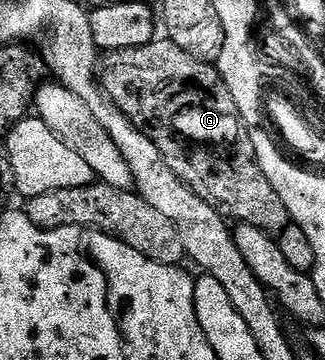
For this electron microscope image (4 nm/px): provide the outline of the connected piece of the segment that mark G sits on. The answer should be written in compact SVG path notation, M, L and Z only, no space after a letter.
M156 37L149 45L137 49L121 49L110 52L102 60L97 82L106 98L142 135L147 135L157 145L163 162L177 173L177 177L197 197L201 197L215 212L228 221L248 223L268 233L278 233L289 226L285 201L277 197L277 189L261 173L253 149L253 141L247 132L237 105L223 83L223 78L211 63L189 57L171 39Z

